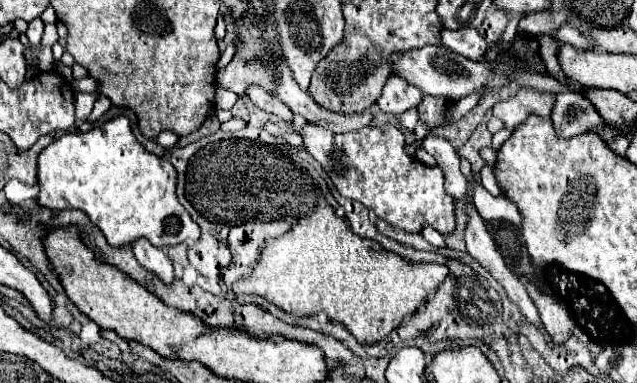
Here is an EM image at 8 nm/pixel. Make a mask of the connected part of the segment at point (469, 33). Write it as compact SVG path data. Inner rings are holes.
M442 28L440 42L444 46L448 46L450 50L454 50L456 54L462 54L462 56L466 56L470 60L478 60L478 62L484 60L486 50L488 50L486 40L474 28L462 28L462 30Z

